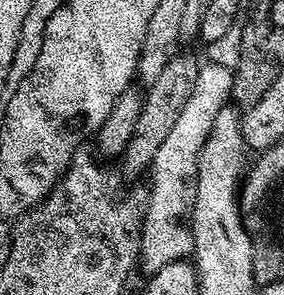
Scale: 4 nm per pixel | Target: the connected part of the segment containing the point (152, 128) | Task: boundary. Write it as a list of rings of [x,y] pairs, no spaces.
[[[179,51],[175,53],[174,57],[168,59],[168,63],[160,71],[160,75],[156,75],[156,79],[152,79],[145,86],[146,93],[144,89],[142,110],[134,124],[132,137],[128,139],[128,147],[120,158],[123,174],[126,172],[130,177],[138,177],[141,173],[143,176],[149,170],[156,149],[164,141],[164,137],[168,134],[172,123],[176,122],[177,112],[180,111],[181,105],[192,89],[193,80],[196,79],[199,66],[200,61],[197,61],[192,54]]]

